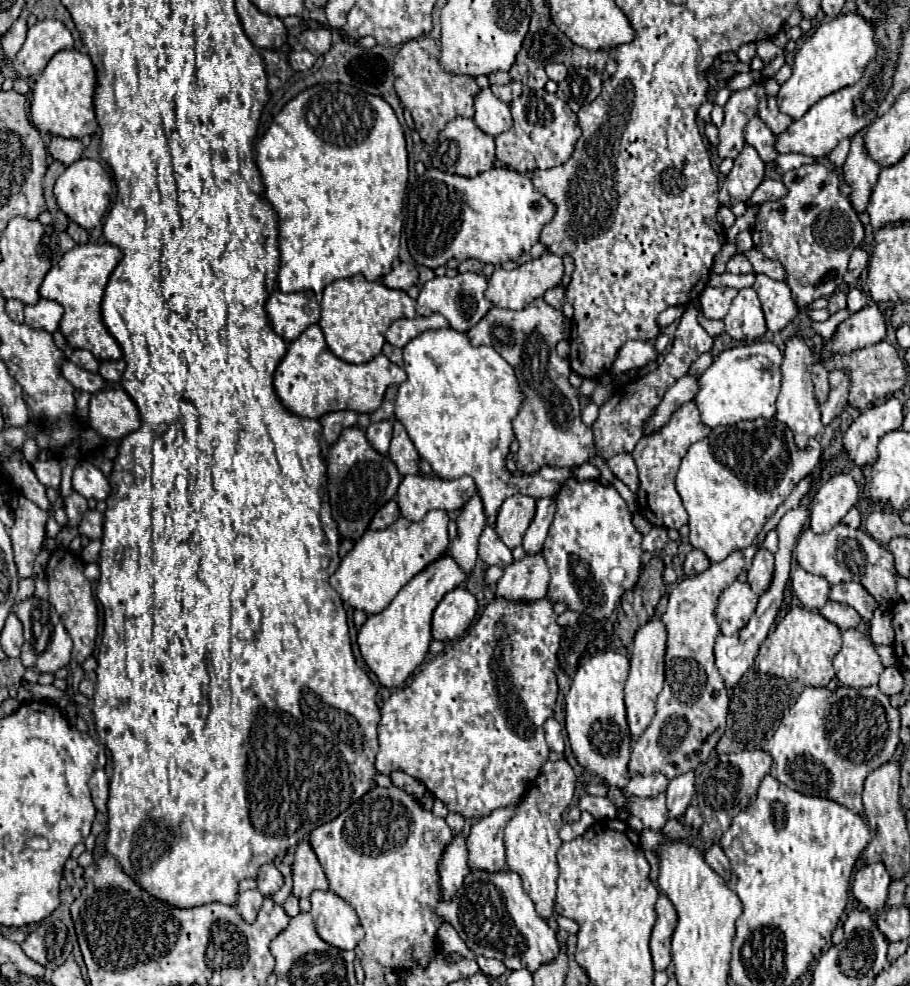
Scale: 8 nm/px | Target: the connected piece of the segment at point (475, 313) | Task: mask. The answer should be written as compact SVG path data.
M465 272L465 274L457 274L453 278L449 278L449 276L439 278L437 276L421 288L421 294L417 298L417 312L421 316L431 316L431 314L439 312L447 318L447 322L453 330L469 332L491 308L491 302L483 296L485 288L487 288L487 278L483 274Z

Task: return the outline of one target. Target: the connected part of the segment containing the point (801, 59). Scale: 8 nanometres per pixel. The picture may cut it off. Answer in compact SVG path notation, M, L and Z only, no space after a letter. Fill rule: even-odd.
M855 12L837 16L835 20L821 24L815 30L815 36L807 38L795 54L793 74L785 84L781 84L777 94L779 110L793 120L799 120L823 96L837 92L843 86L855 84L861 78L867 62L877 56L877 50L879 48L875 44L873 28Z

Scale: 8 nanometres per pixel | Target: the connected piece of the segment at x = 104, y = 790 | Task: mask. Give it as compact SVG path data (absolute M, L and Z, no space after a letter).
M95 770L89 778L89 788L93 796L93 804L99 812L107 812L107 796L109 796L109 778L105 770Z

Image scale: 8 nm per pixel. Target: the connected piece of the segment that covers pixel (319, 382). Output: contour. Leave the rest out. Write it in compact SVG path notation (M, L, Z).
M311 324L297 340L289 344L287 354L279 362L273 376L275 392L283 406L289 412L305 418L321 418L323 414L335 410L355 410L359 414L371 414L381 406L387 386L399 386L405 380L405 370L389 362L385 354L377 354L365 364L343 362L329 350L319 324Z

